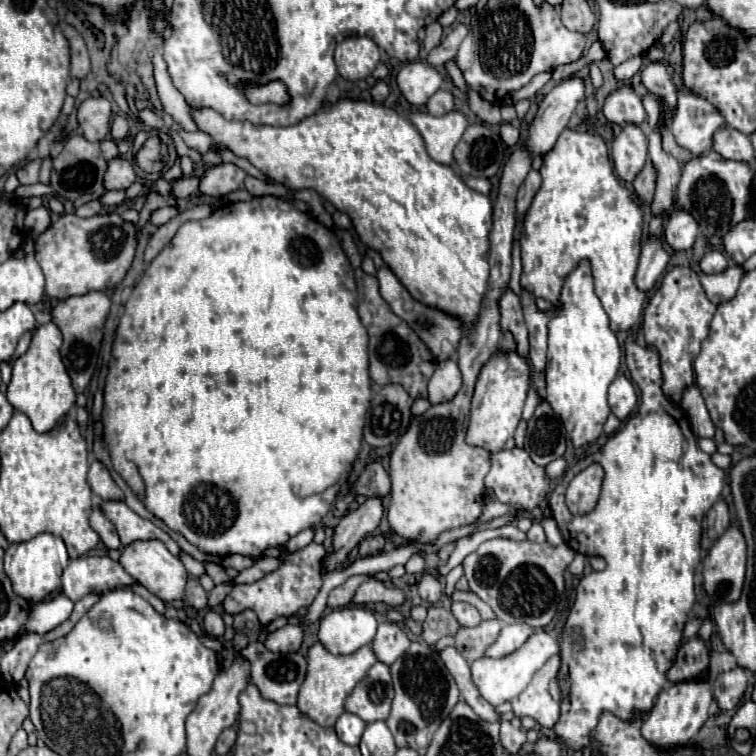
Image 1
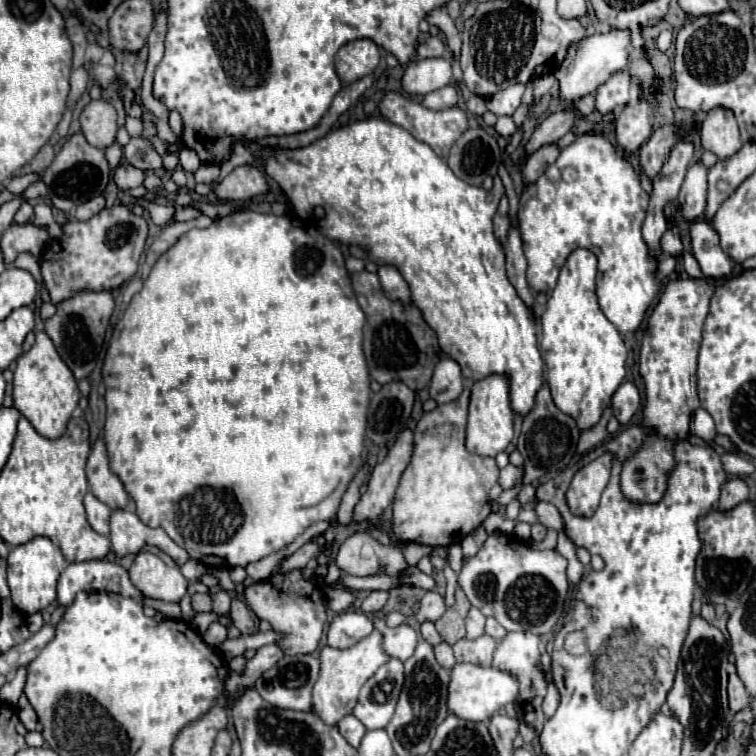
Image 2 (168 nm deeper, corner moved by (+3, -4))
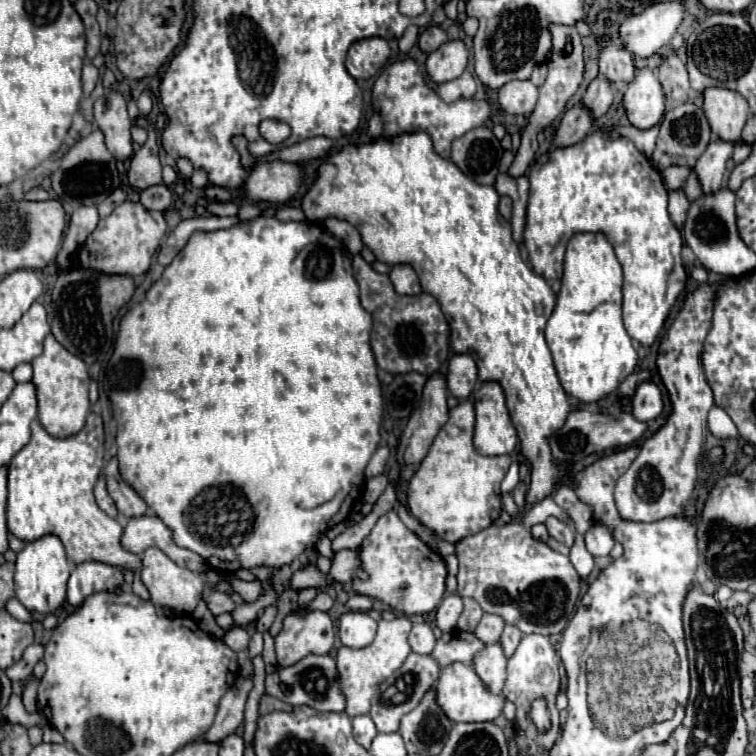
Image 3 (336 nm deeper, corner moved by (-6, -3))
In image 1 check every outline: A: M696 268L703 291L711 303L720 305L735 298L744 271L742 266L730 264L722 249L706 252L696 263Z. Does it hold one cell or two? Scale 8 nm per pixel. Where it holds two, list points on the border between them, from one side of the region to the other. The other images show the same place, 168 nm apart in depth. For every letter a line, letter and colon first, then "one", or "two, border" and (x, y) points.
A: two, border (729, 263), (725, 269), (718, 273), (707, 274), (699, 272)

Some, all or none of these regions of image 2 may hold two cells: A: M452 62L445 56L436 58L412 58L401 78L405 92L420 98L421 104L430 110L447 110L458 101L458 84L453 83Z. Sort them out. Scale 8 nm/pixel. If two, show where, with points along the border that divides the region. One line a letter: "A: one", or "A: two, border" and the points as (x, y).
A: two, border (453, 83), (425, 93), (420, 98)

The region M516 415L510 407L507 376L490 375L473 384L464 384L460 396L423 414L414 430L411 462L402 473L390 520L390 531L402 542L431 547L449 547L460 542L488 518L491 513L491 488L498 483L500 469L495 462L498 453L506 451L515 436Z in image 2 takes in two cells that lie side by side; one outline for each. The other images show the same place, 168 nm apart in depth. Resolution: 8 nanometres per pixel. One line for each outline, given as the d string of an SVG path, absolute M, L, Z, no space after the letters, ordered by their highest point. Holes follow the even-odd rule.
M490 375L471 384L467 429L465 432L466 449L471 454L495 457L506 451L515 436L516 415L510 407L509 384L507 376Z
M464 384L460 396L445 404L438 404L436 408L423 414L414 430L414 446L411 462L402 473L393 508L393 519L390 520L390 531L402 542L415 542L431 547L449 547L454 542L460 542L470 532L488 518L491 513L491 488L498 483L500 469L495 457L471 454L465 445L467 416L471 384Z

